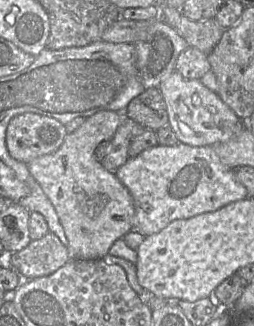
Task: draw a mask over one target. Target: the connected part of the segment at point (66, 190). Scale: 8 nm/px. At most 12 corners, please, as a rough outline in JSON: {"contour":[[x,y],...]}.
{"contour":[[102,110],[27,163],[69,259],[132,230],[133,198],[94,151],[123,114]]}

